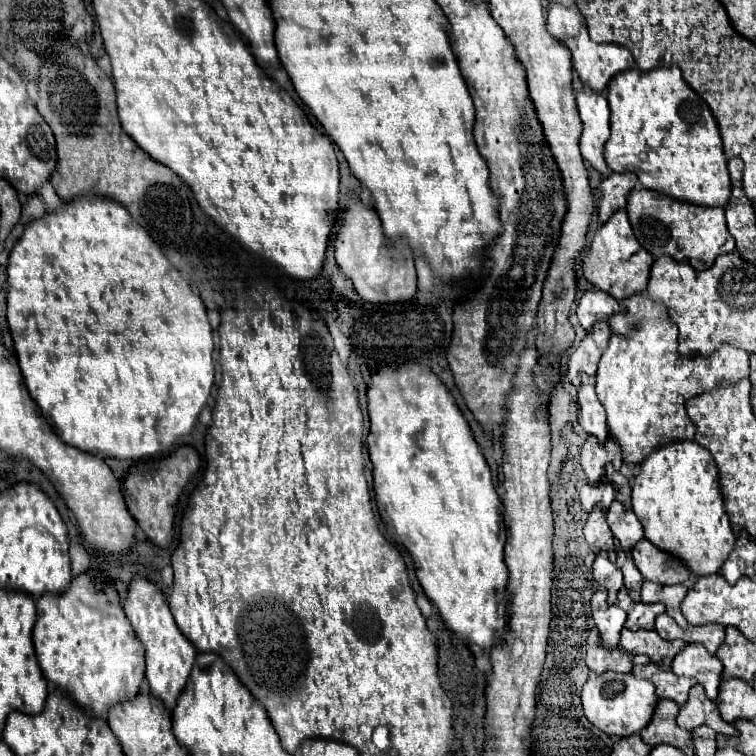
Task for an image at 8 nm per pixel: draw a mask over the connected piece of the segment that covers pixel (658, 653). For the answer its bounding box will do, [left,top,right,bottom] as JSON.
[619,630,669,664]

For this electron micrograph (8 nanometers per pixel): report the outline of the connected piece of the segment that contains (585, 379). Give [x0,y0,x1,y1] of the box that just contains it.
[579,374,609,446]

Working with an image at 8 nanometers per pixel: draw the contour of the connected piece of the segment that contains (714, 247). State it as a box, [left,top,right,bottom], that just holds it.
[627,188,735,270]

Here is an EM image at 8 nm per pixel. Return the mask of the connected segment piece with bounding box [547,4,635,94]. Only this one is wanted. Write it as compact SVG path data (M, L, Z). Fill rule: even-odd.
M551 4L549 16L547 16L547 30L549 30L549 34L553 34L553 38L563 42L571 50L575 72L579 74L581 82L587 84L589 88L593 88L595 92L603 94L609 80L615 78L617 72L625 72L625 70L635 66L635 60L633 60L633 56L629 54L627 48L617 46L617 44L597 44L597 42L593 42L587 34L587 22L575 6L567 8L567 6L561 6L561 4Z

